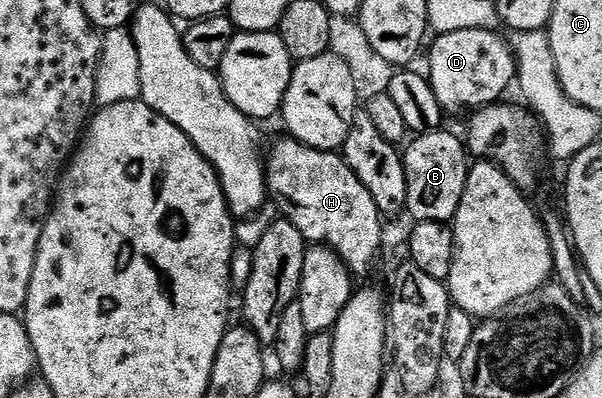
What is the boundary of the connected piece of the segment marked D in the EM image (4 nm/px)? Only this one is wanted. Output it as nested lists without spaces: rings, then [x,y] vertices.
[[[456,30],[444,32],[433,37],[434,45],[430,48],[430,86],[438,99],[438,105],[443,110],[450,108],[470,108],[477,110],[499,103],[506,92],[506,87],[516,80],[516,61],[511,47],[498,37],[498,34],[488,30]]]

